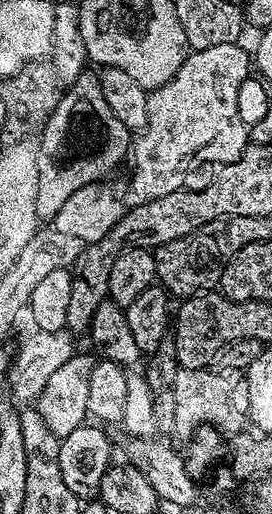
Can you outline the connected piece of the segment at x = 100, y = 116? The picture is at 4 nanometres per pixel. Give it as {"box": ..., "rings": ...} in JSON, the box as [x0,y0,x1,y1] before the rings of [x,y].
{"box":[36,75,132,221],"rings":[[[82,75],[63,90],[62,99],[42,126],[37,144],[40,186],[36,189],[36,213],[39,220],[49,221],[60,213],[72,193],[89,183],[103,182],[125,159],[127,162],[132,151],[132,133],[108,109],[99,76]]]}

